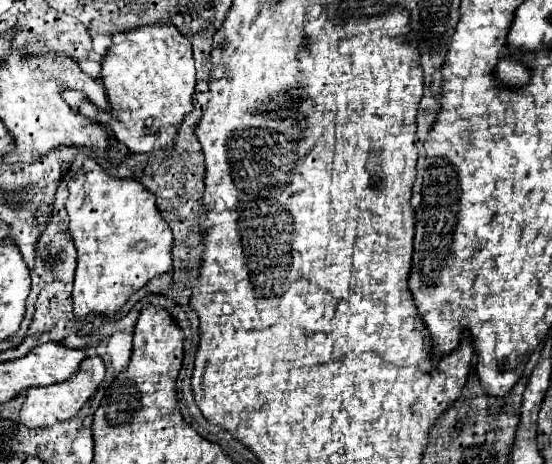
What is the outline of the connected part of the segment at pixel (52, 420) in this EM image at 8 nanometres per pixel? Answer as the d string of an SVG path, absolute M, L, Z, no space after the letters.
M87 357L81 367L79 373L59 385L49 385L49 387L33 387L27 391L27 399L21 407L21 421L29 427L29 429L45 429L49 425L55 425L59 421L69 421L73 417L79 415L79 411L83 409L83 405L95 395L99 383L105 377L105 365L101 361L101 357Z

